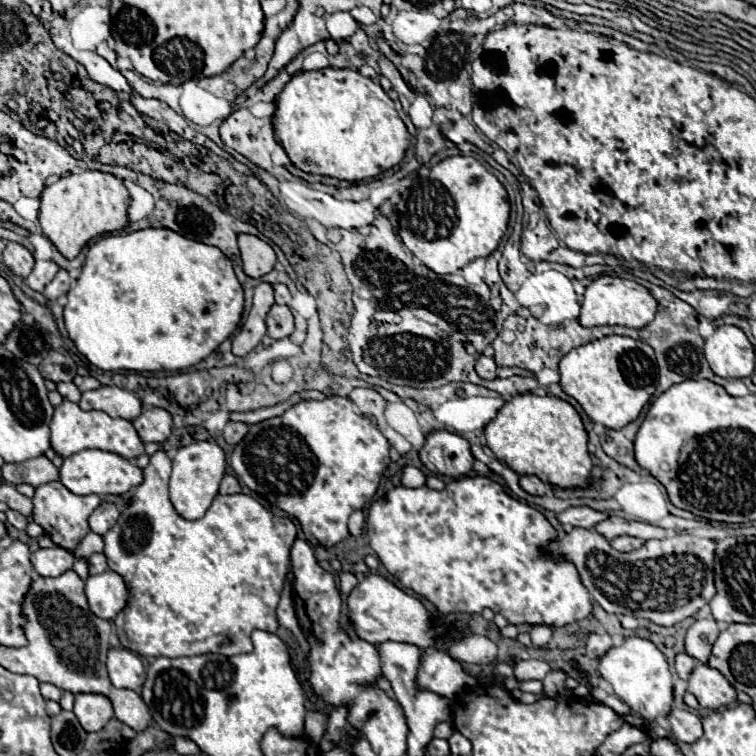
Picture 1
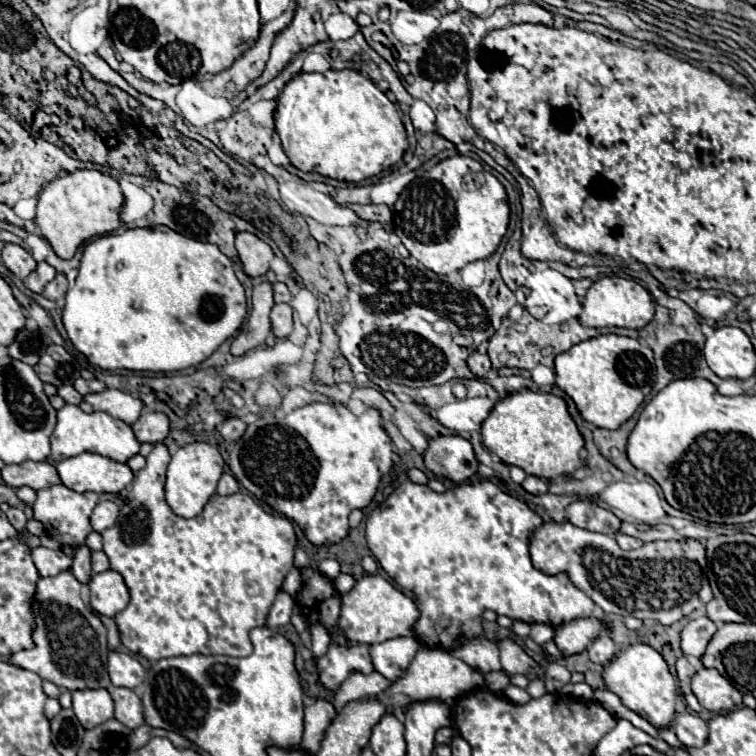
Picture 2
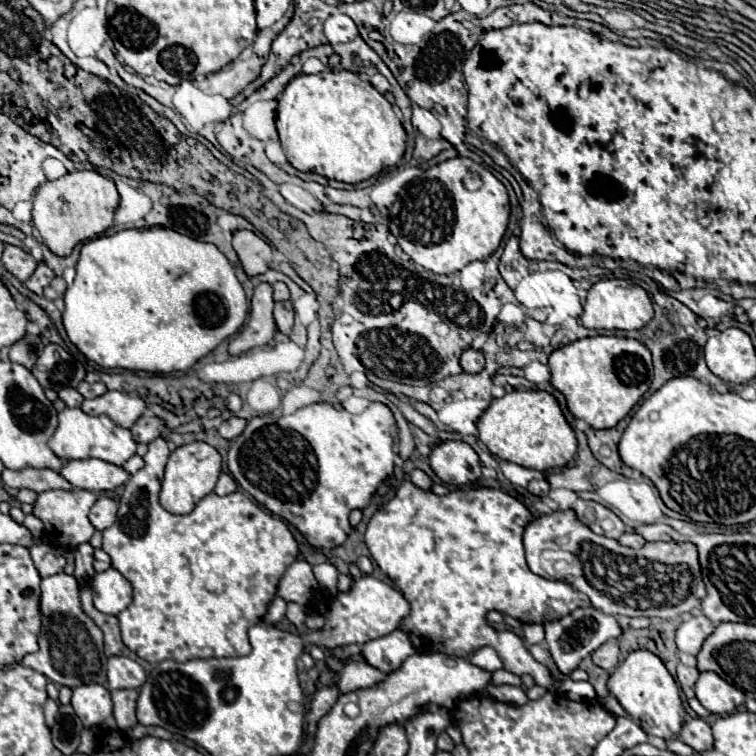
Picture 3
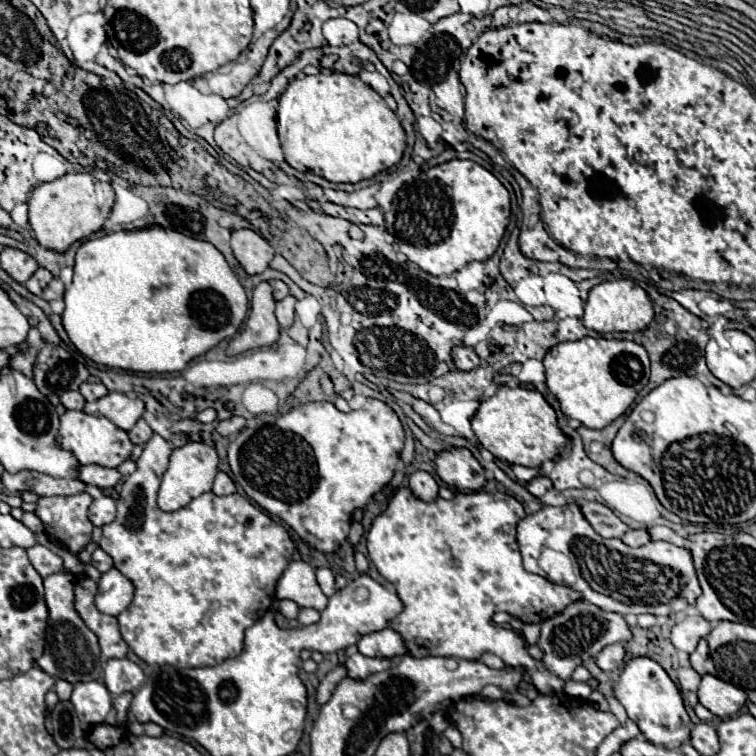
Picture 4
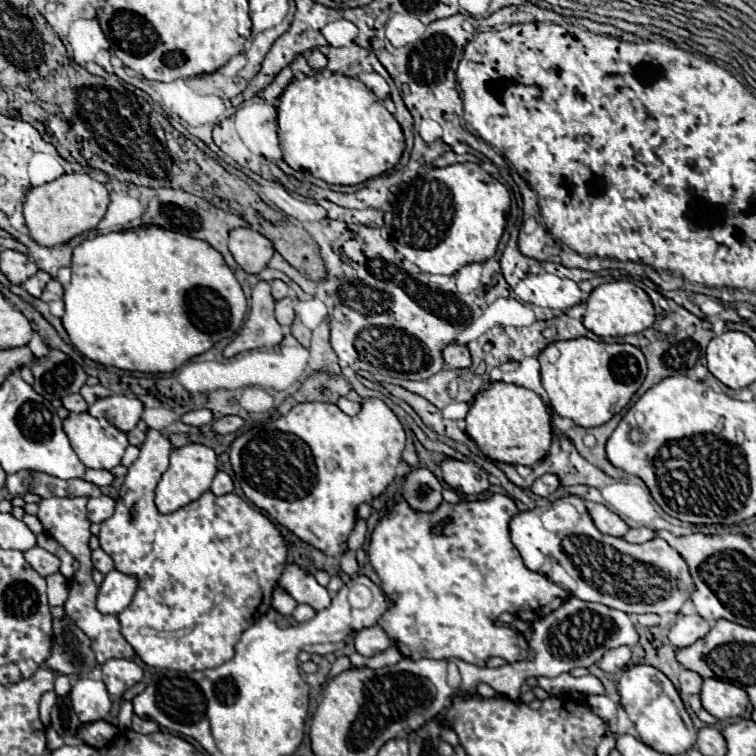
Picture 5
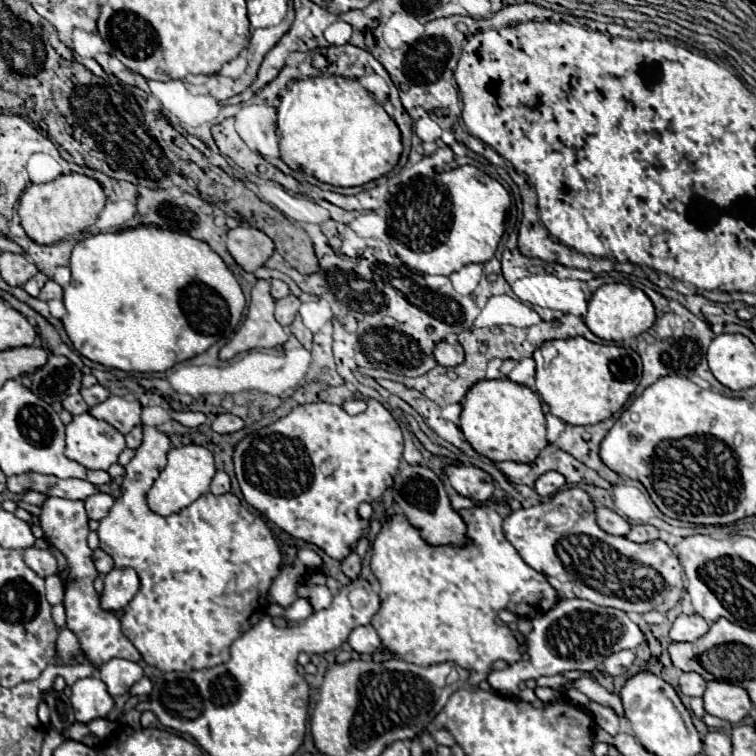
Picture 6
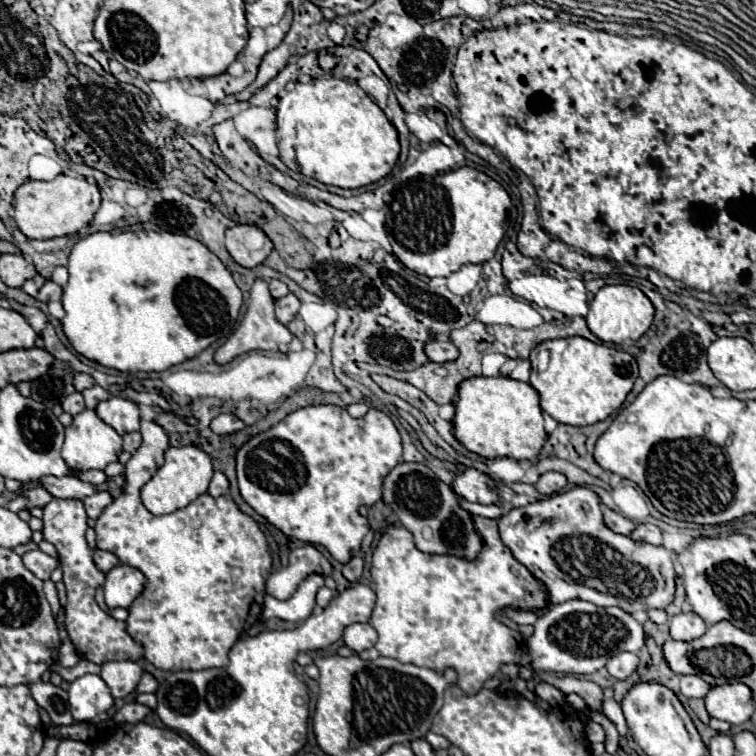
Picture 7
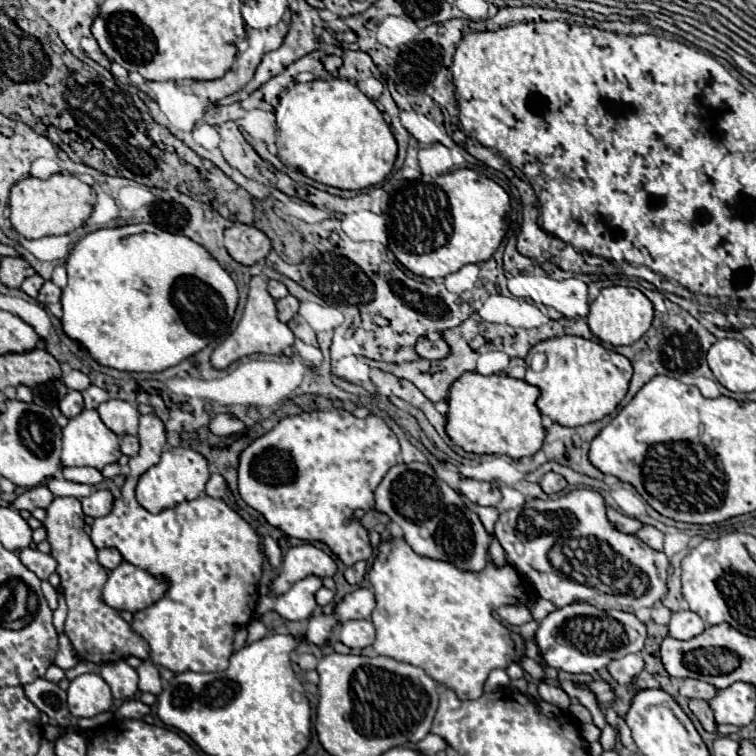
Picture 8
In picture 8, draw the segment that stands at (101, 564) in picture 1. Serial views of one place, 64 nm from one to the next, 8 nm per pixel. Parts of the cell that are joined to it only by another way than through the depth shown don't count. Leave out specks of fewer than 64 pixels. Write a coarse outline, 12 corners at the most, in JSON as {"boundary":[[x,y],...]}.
{"boundary":[[98,550],[98,562],[106,570],[122,562],[118,550]]}

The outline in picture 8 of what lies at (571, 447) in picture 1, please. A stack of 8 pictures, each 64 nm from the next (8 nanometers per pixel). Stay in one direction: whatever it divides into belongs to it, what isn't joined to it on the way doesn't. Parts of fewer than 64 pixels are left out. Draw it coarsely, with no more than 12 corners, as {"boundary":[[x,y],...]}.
{"boundary":[[462,374],[446,432],[466,452],[534,456],[540,390]]}

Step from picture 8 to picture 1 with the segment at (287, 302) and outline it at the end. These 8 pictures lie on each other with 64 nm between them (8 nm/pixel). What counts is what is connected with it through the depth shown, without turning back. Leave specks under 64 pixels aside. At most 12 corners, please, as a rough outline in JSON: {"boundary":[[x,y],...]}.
{"boundary":[[274,304],[266,316],[266,334],[274,340],[290,336],[290,308]]}

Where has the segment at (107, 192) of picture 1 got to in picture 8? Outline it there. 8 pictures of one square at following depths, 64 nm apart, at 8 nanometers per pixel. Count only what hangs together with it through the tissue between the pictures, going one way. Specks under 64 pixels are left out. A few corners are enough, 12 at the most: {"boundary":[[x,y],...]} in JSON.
{"boundary":[[68,172],[28,176],[8,204],[28,240],[70,234],[94,210],[92,186]]}

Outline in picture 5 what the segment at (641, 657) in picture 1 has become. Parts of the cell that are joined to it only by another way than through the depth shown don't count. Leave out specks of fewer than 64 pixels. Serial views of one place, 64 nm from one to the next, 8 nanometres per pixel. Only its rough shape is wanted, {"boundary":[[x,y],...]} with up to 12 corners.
{"boundary":[[630,666],[620,704],[644,744],[694,748],[696,728],[658,668]]}

